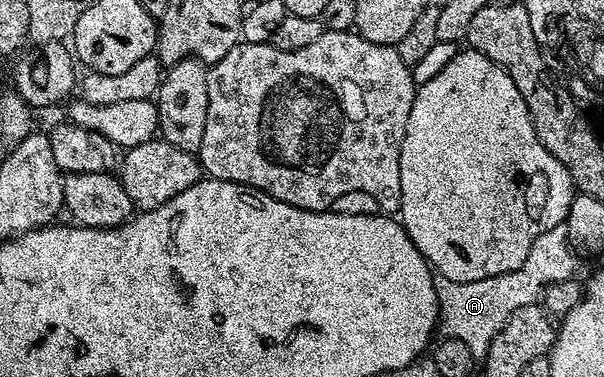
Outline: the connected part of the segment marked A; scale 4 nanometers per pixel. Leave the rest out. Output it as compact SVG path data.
M563 223L538 234L526 254L524 263L516 269L494 277L485 277L483 280L451 280L437 275L432 286L436 292L439 323L448 327L447 335L466 342L472 353L483 353L489 340L500 331L501 324L512 313L528 304L537 303L548 284L567 280L573 275L572 252L568 246L570 247L568 225Z

